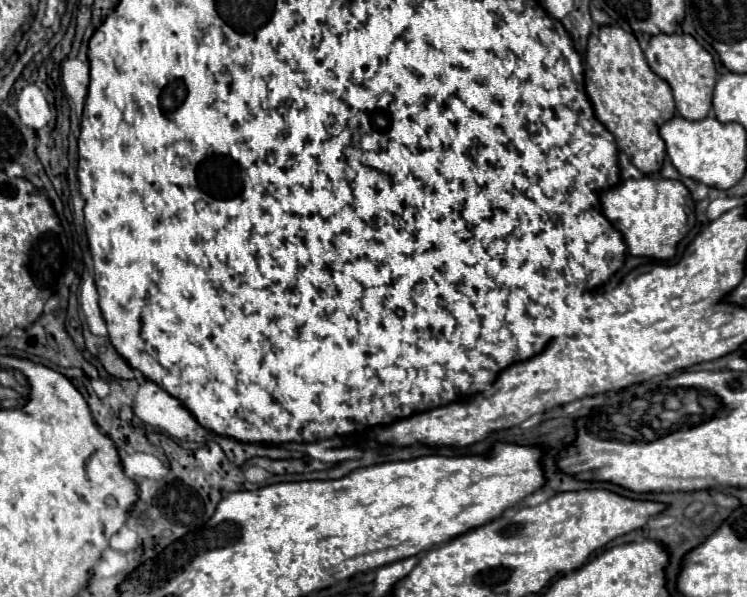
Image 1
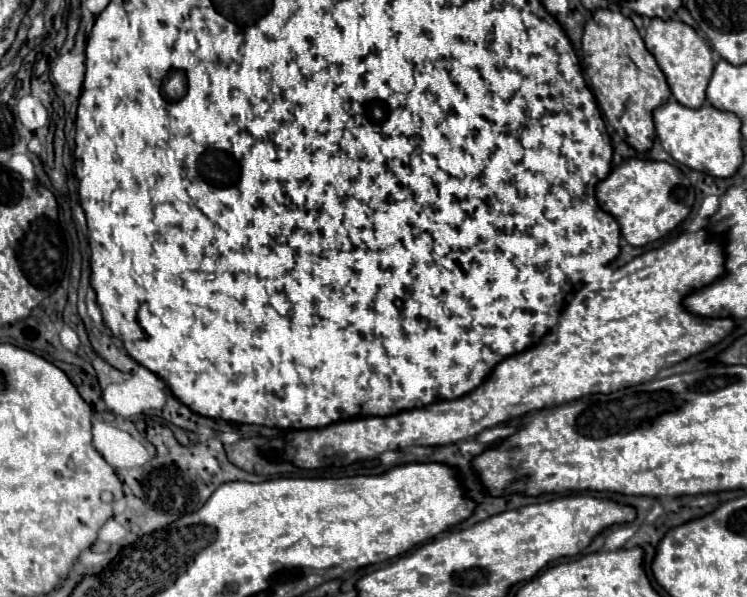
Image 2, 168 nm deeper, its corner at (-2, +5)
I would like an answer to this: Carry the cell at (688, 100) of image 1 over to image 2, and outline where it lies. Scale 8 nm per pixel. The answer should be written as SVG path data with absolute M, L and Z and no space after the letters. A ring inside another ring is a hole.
M653 18L645 34L645 46L657 60L663 74L667 76L667 82L671 86L675 100L687 108L701 108L705 102L705 90L715 66L711 58L711 48L707 46L707 42L681 20Z

